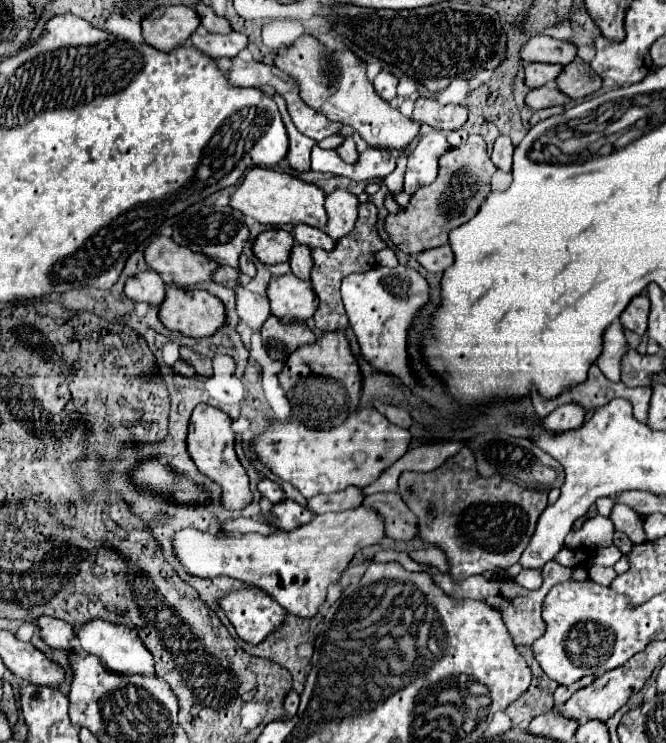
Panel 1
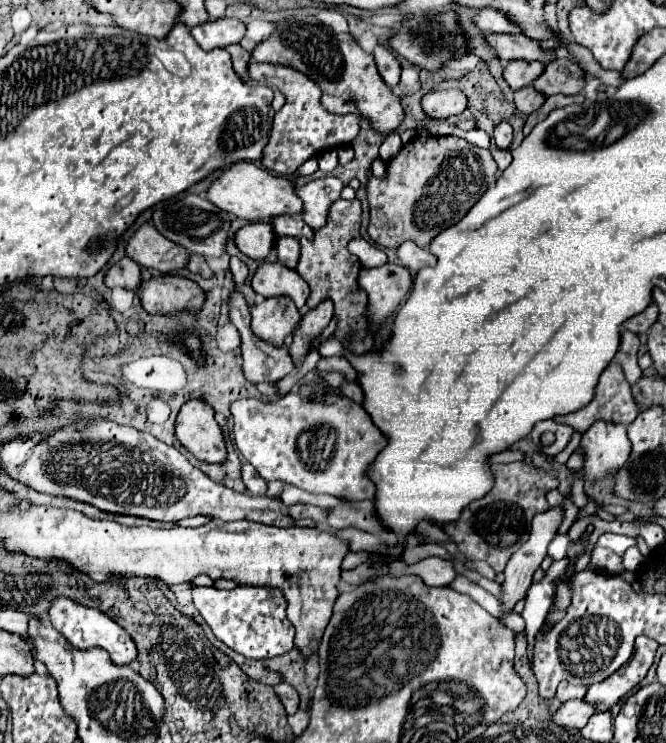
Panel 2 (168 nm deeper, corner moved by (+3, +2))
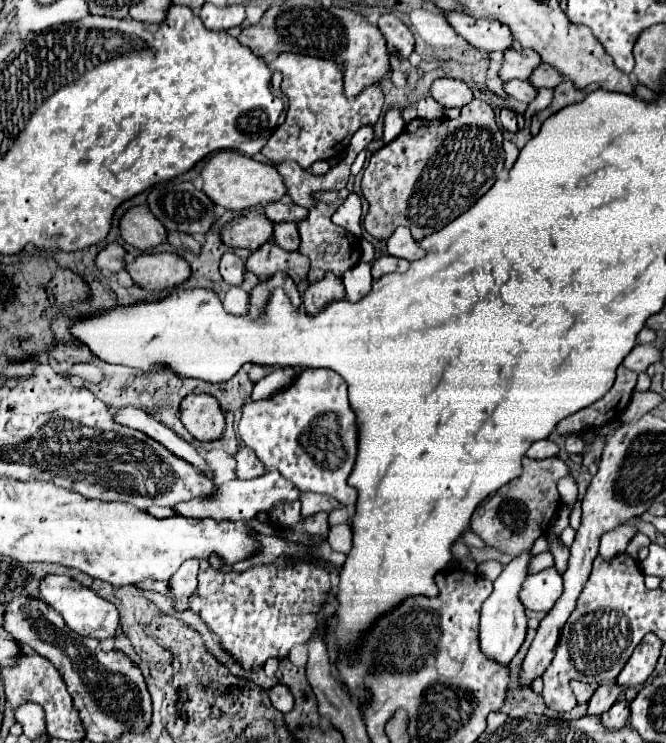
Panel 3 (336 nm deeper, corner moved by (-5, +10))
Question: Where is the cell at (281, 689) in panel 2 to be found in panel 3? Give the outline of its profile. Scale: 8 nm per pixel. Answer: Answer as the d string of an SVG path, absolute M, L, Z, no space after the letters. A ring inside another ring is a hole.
M276 684L268 690L268 696L270 696L270 702L272 706L276 706L276 710L280 710L282 714L290 712L292 706L294 706L294 698L292 698L292 692L288 690L288 686L284 684Z

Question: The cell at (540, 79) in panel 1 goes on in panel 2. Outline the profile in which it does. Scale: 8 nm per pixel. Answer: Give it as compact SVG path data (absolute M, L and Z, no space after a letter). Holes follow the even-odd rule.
M512 60L504 68L504 80L512 90L520 90L524 86L534 84L534 80L544 72L544 62L526 62L526 60Z

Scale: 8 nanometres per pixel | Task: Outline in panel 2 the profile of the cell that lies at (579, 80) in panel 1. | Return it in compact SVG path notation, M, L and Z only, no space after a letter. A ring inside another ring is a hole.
M556 58L546 64L544 74L534 82L534 88L546 96L578 94L586 86L584 72L568 58Z

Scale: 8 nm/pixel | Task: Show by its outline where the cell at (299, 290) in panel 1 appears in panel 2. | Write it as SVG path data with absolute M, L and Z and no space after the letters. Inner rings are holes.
M262 262L252 278L252 288L264 298L288 296L294 300L296 308L302 308L310 296L308 284L300 278L300 274L280 262Z

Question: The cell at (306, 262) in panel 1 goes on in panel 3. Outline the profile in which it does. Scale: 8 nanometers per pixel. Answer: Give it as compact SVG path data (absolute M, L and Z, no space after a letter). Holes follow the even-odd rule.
M280 222L274 226L274 242L292 252L292 250L298 250L298 244L300 244L300 238L298 238L298 228L294 222Z

